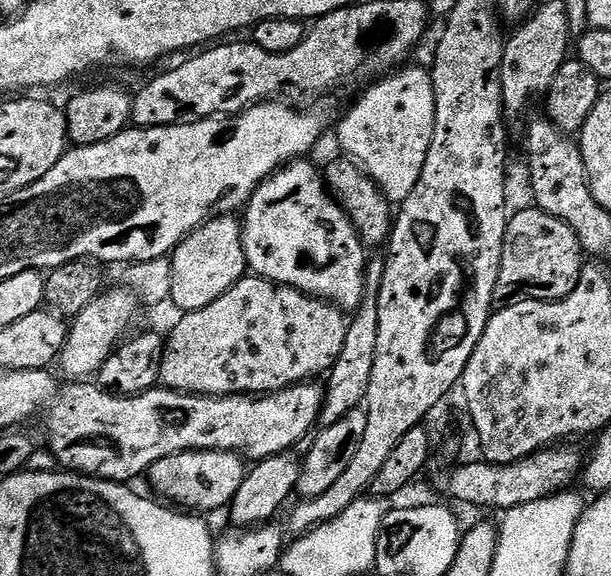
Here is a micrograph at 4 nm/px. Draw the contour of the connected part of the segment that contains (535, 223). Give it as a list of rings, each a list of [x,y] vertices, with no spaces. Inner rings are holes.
[[[538,207],[512,212],[507,222],[501,267],[495,288],[500,306],[516,301],[560,301],[577,287],[585,268],[585,254],[577,235],[561,219]]]

